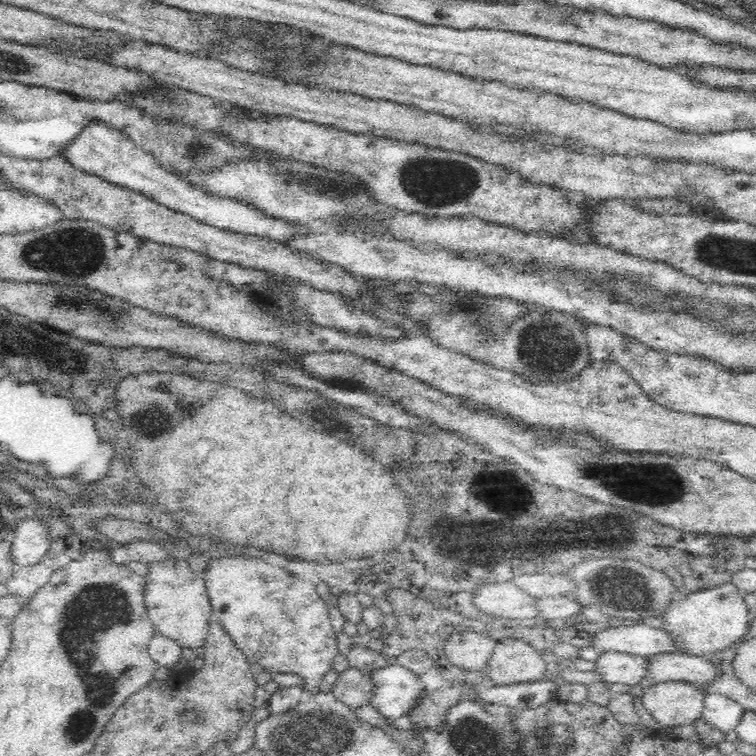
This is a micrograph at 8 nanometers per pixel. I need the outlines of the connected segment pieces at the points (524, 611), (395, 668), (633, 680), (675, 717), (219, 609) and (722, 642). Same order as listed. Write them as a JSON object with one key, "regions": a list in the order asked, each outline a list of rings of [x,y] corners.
{"regions":[[[[513,580],[481,586],[475,595],[474,605],[492,618],[541,617],[537,607],[541,597],[526,592]]],[[[398,664],[370,673],[372,682],[377,686],[371,705],[392,720],[408,717],[409,712],[429,691],[418,674]]],[[[601,652],[596,659],[595,670],[604,682],[636,686],[649,678],[649,657],[630,654],[629,652]]],[[[668,681],[644,688],[641,702],[650,715],[666,727],[677,727],[702,718],[706,693],[684,681]]],[[[233,556],[210,562],[202,573],[213,615],[250,664],[260,664],[269,673],[298,674],[304,680],[302,690],[315,695],[338,656],[328,604],[316,593],[316,585],[290,574],[286,567],[271,566],[261,558]]],[[[721,583],[708,590],[684,593],[665,612],[661,626],[675,638],[675,644],[685,646],[688,655],[708,656],[740,641],[750,628],[750,611],[742,590],[734,583]]]]}

